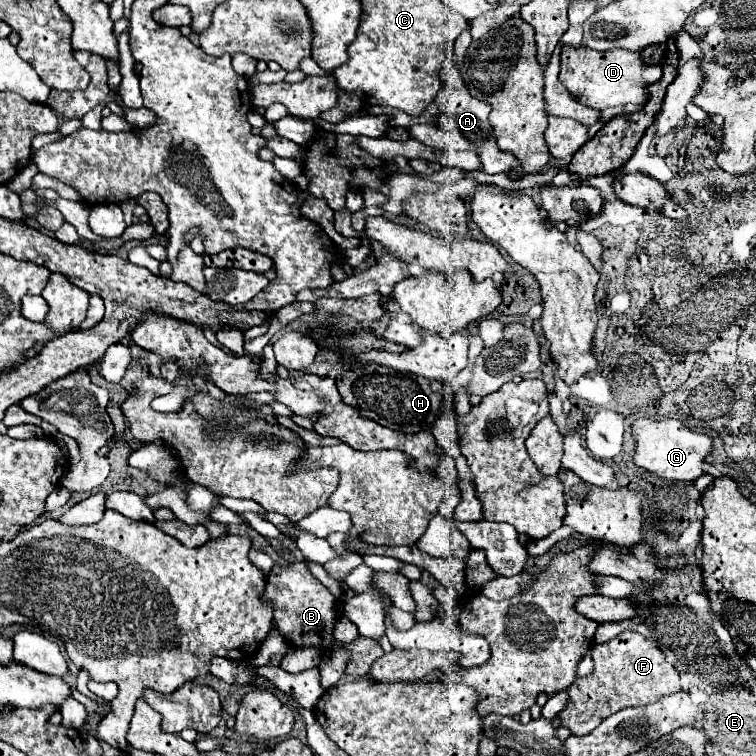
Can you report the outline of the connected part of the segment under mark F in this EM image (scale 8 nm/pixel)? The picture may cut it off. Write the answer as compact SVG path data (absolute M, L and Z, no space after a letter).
M622 632L616 638L600 644L592 644L590 656L594 662L594 672L582 678L576 678L568 686L568 704L558 714L560 724L568 728L574 736L590 734L606 716L628 708L628 706L646 706L658 702L664 696L682 692L682 678L674 664L666 660L666 654L658 644L638 632Z

